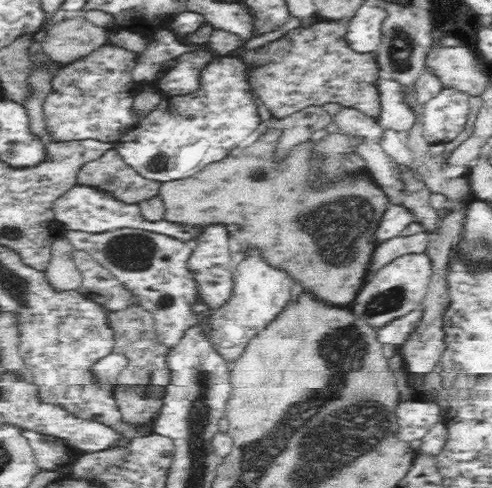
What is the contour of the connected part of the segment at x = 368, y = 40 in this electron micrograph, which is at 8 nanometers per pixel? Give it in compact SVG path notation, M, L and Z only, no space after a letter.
M363 4L347 25L346 45L358 54L376 54L382 40L381 24L386 13L378 7Z

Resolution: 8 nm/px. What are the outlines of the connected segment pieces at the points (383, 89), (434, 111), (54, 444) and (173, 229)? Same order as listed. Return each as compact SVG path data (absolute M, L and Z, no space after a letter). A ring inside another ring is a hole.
M380 75L372 82L376 89L376 98L380 103L380 112L374 120L383 131L407 133L414 124L414 113L402 101L402 85Z
M443 87L423 105L423 136L430 144L450 142L464 130L468 118L468 93Z
M27 428L20 429L19 433L25 440L28 440L31 450L35 454L35 461L40 470L58 470L58 468L72 466L86 452L70 445L68 441L41 434Z
M78 184L55 202L53 214L56 215L57 222L68 231L103 233L119 228L137 228L171 236L179 241L188 243L188 238L192 238L196 234L196 230L198 230L198 227L184 229L180 225L168 223L164 220L158 222L146 221L140 215L139 205L124 204L112 199L106 193L102 193L89 186Z

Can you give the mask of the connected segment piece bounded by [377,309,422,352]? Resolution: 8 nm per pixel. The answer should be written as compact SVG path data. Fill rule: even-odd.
M419 309L412 311L410 315L393 320L378 330L378 343L388 344L386 348L388 352L398 352L398 348L408 340L408 337L414 335L420 318L422 318L422 311Z

